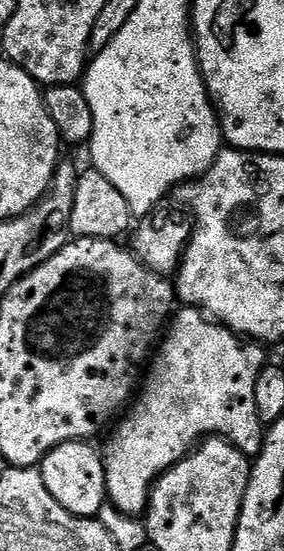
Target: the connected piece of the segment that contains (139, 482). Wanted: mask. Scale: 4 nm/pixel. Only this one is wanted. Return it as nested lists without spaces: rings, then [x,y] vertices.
[[[180,308],[171,315],[159,346],[147,367],[146,377],[134,401],[127,407],[123,417],[115,423],[116,431],[114,426],[107,435],[108,443],[102,446],[108,489],[107,501],[111,505],[113,502],[124,514],[143,515],[147,511],[148,498],[152,494],[152,486],[156,479],[187,458],[201,440],[209,436],[225,438],[249,456],[259,454],[264,444],[265,431],[256,414],[254,400],[256,381],[266,365],[263,345],[249,344],[243,337],[209,320],[195,308]]]

